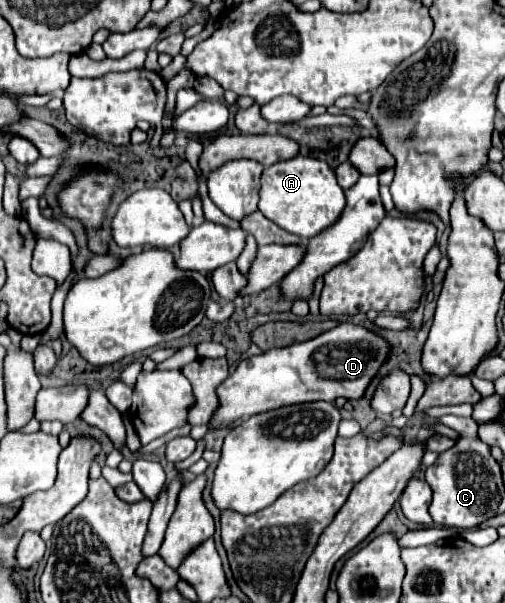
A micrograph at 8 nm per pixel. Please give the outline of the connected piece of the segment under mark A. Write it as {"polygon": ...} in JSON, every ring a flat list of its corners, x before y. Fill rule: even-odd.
{"polygon":[[297,155,289,161,265,167,259,189,259,211,285,231,311,239,325,227,337,221,345,207,345,193,335,179,335,171,313,157]]}

